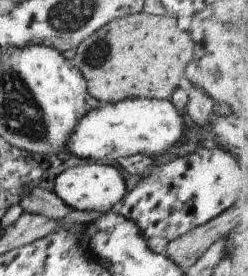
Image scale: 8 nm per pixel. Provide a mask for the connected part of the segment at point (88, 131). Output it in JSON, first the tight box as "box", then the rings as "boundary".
{"box":[67,97,189,161],"boundary":[[[136,97],[117,103],[101,104],[76,125],[71,132],[67,150],[85,160],[119,161],[121,158],[141,154],[145,157],[168,154],[184,138],[189,122],[169,99]]]}

